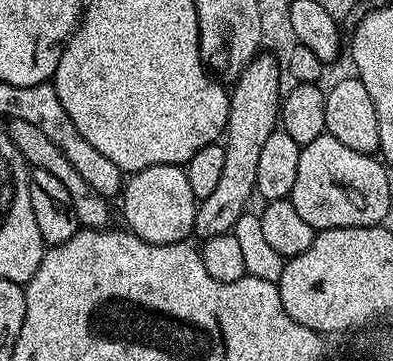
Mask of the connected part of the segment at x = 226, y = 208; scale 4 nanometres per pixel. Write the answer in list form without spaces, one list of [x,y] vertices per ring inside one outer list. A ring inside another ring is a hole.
[[[268,52],[261,53],[231,83],[228,96],[228,125],[226,127],[226,160],[218,188],[199,203],[196,211],[195,237],[203,240],[222,236],[234,228],[234,224],[246,212],[247,204],[254,198],[258,176],[258,156],[266,144],[270,132],[278,129],[282,97],[279,92],[279,64]]]

